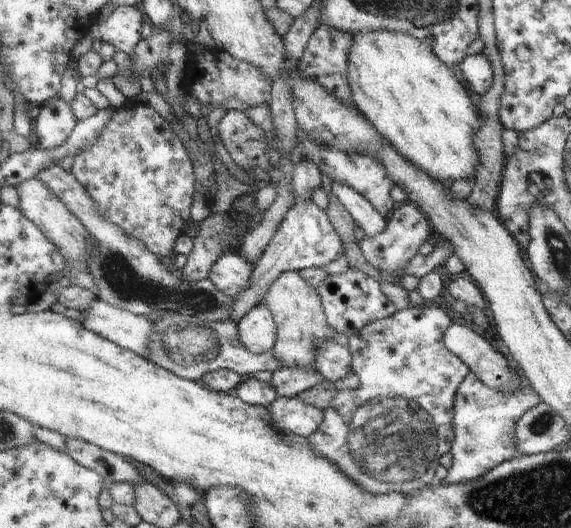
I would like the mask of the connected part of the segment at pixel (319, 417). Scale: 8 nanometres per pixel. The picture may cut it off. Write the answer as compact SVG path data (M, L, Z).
M297 396L278 397L268 408L271 410L273 425L276 429L288 436L296 433L307 440L321 427L325 419L323 410L300 400Z

